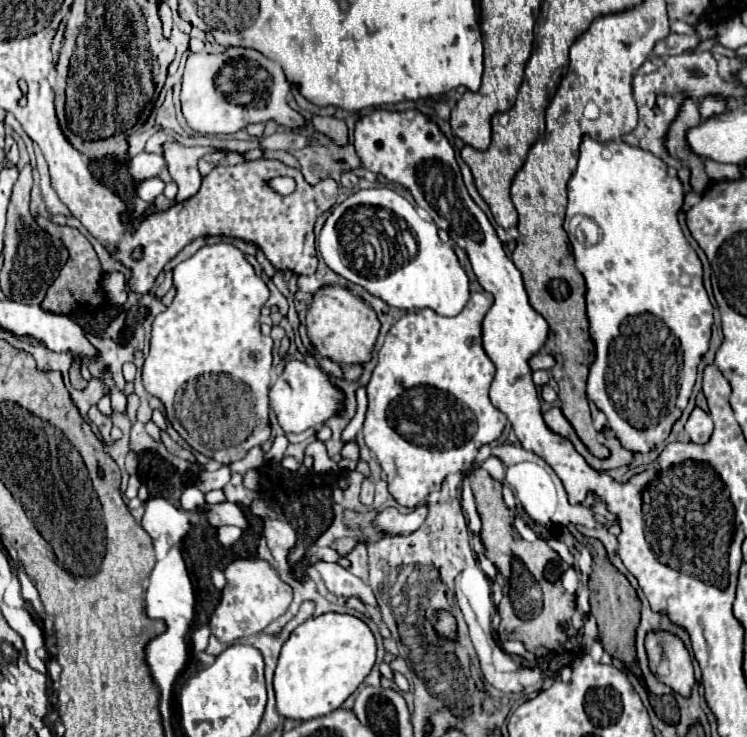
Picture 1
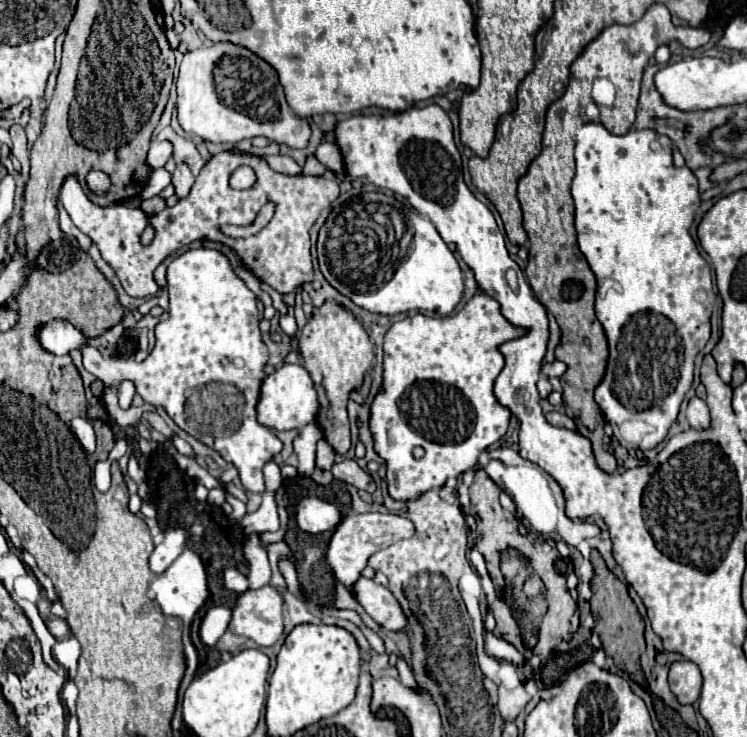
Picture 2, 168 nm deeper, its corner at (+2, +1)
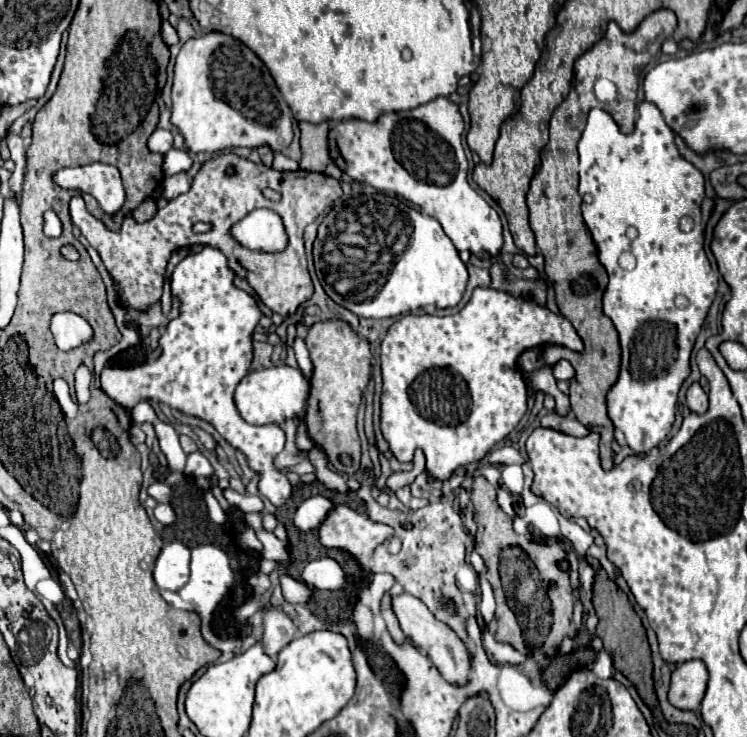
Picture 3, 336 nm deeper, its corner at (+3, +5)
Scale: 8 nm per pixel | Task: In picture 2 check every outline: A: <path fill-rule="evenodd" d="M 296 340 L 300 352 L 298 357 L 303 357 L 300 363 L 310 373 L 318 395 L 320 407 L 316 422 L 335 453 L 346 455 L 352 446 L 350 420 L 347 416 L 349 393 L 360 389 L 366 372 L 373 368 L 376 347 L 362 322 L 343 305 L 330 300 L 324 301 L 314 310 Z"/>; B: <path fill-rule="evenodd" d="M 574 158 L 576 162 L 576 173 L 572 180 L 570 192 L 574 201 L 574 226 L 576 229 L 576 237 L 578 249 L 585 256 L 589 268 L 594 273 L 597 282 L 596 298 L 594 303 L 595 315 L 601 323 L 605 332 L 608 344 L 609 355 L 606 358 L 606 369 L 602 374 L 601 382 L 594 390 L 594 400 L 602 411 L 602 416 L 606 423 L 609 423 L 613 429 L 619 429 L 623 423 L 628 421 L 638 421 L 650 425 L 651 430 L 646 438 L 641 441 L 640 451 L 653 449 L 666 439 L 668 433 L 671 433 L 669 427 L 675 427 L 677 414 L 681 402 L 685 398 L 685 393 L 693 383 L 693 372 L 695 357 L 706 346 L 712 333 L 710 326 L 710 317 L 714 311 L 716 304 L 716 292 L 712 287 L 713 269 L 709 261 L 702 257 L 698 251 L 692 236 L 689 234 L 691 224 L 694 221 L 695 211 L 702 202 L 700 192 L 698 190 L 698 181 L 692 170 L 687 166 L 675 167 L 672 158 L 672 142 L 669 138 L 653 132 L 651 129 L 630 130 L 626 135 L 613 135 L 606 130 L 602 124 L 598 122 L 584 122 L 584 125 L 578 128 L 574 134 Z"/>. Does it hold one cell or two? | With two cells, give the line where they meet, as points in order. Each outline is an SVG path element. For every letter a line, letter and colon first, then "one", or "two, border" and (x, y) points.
A: one
B: one

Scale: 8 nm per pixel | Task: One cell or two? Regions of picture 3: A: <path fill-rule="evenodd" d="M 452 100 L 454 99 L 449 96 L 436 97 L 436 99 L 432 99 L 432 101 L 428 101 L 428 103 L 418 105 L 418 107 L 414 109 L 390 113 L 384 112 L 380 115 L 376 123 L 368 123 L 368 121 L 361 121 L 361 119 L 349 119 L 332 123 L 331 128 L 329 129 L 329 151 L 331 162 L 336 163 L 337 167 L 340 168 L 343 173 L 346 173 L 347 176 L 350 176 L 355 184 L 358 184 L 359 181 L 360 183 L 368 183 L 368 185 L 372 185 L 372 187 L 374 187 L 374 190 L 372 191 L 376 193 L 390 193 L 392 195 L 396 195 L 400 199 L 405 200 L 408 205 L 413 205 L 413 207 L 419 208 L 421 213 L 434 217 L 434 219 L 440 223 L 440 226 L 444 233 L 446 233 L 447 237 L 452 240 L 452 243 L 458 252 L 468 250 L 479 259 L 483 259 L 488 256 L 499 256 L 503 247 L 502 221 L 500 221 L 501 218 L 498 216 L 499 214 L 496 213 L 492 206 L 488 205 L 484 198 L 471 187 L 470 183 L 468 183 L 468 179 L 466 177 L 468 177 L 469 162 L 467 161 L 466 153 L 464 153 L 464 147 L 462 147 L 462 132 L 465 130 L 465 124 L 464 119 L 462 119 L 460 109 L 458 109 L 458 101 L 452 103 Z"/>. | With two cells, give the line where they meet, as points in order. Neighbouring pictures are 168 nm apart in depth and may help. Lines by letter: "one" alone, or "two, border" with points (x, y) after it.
A: one

